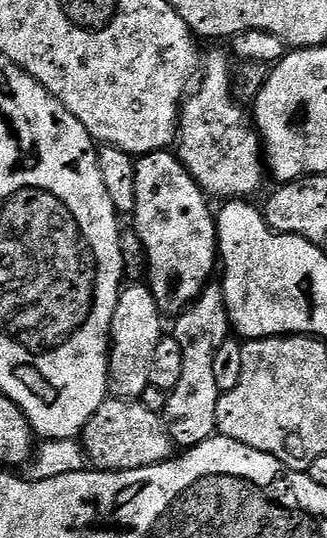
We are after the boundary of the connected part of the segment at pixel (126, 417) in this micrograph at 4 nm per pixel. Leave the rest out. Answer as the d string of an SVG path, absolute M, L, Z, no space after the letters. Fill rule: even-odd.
M109 397L90 417L82 432L85 460L97 471L129 471L165 463L173 458L174 444L161 413L151 412L135 399Z

